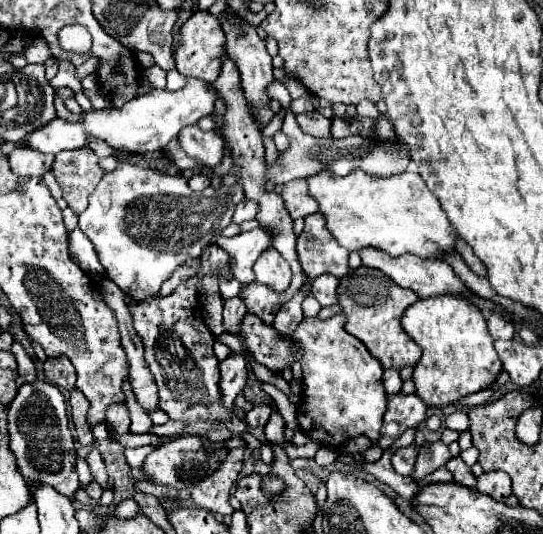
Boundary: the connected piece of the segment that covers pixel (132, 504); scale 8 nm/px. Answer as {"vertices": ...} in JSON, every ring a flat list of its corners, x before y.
{"vertices":[[129,498,129,500,121,502,113,514,115,514,117,518,133,518,135,512,139,512,139,506,137,506,137,502,135,502,133,498]]}

